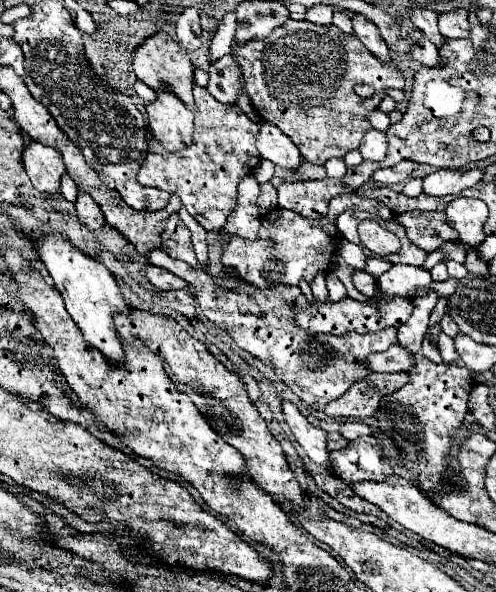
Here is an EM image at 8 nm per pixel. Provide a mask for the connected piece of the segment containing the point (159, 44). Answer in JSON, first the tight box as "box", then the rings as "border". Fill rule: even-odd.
{"box":[133,34,195,110],"border":[[[155,34],[151,38],[147,38],[135,52],[135,60],[133,60],[133,68],[135,74],[141,82],[145,82],[149,88],[153,90],[163,90],[167,88],[169,92],[173,92],[189,110],[195,110],[195,102],[193,102],[193,64],[187,56],[187,52],[179,46],[179,42],[171,40],[167,34]]]}

